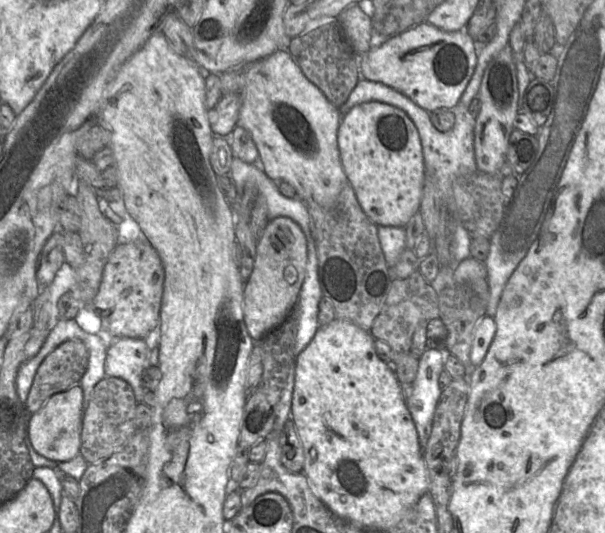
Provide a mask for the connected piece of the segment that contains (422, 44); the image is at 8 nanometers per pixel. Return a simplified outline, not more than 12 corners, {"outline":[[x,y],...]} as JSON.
{"outline":[[425,22],[358,58],[432,112],[458,104],[476,41]]}

